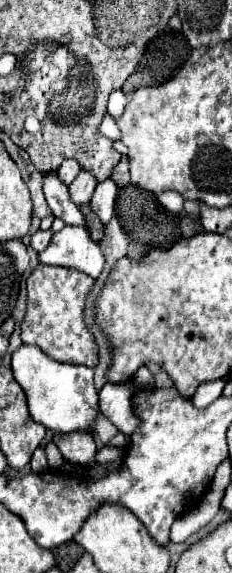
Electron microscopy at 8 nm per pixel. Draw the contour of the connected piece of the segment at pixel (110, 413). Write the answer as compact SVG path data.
M125 382L122 384L104 384L104 388L100 390L100 410L102 414L112 420L118 430L122 430L122 434L132 436L142 420L132 412L132 393L137 388L135 384Z

